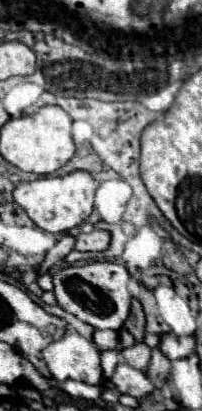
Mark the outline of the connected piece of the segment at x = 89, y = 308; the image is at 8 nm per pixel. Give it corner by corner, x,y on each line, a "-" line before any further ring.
91,263
81,267
65,267
53,275
53,293
57,305
81,321
97,327
97,329
113,329
119,331
129,315
131,293
127,289
129,273
121,263

